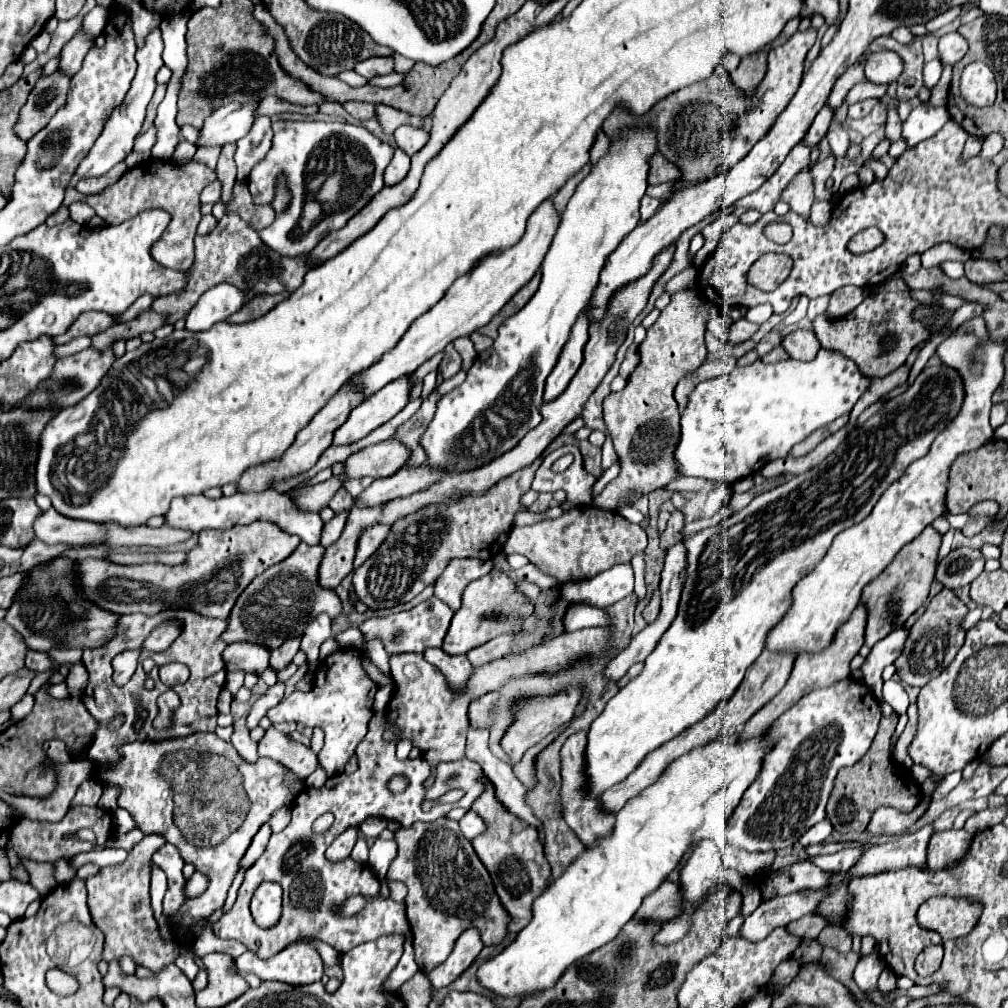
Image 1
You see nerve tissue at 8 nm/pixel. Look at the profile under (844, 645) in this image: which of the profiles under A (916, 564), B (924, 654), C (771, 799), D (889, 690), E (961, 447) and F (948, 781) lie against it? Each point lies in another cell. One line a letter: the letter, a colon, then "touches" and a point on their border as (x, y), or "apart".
A: touches (866, 620)
B: apart
C: touches (808, 693)
D: apart
E: touches (833, 636)
F: apart

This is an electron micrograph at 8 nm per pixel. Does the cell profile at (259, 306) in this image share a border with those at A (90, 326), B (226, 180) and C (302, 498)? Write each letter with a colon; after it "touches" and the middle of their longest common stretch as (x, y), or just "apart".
A: apart
B: apart
C: apart

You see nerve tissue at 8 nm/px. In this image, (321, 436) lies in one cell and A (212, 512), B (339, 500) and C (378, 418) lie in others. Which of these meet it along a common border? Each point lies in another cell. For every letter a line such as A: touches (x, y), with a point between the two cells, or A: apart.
A: touches (253, 491)
B: apart
C: touches (345, 420)

